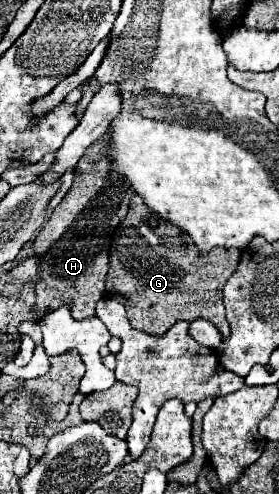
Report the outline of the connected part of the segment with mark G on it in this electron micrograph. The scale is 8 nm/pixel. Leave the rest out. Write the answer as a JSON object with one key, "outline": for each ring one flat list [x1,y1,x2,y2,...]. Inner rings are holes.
{"outline":[[135,195,129,203,127,217,115,229,115,243,109,247,105,295,125,305,127,319,135,329,163,333,165,327,173,325,179,319,185,319,189,323,195,319,209,319,227,339,229,325,225,319,221,291,229,275,237,269,239,255,239,249,229,251,225,247,215,247,209,253,201,255,193,247,191,237,181,233,179,227,175,229,165,221,161,223,161,219,153,221,153,215],[141,225,151,227,161,243,149,245,149,241,139,231]]}

